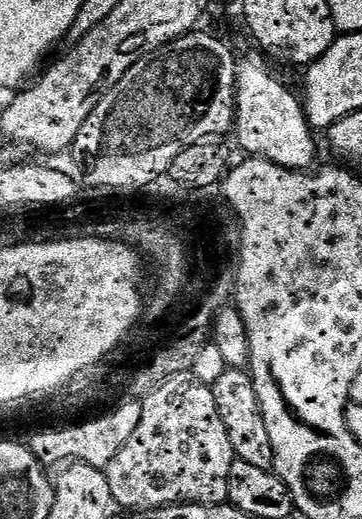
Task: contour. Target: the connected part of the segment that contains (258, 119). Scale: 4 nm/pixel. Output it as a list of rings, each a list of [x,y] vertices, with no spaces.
[[[262,60],[239,61],[235,73],[234,135],[247,155],[294,171],[311,169],[316,160],[315,133],[307,122],[303,101],[274,75]]]

